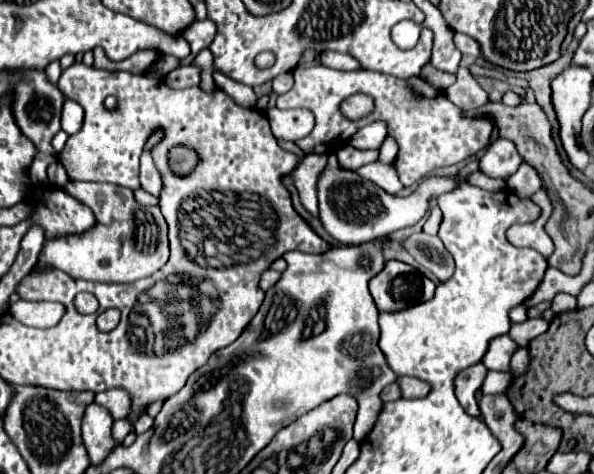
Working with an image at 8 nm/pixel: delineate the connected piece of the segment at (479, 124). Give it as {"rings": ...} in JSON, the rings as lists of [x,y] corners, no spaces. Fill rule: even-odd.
{"rings":[[[322,64],[312,68],[296,68],[294,72],[294,86],[290,92],[280,94],[278,108],[310,108],[316,116],[316,126],[310,132],[310,136],[296,140],[296,146],[304,154],[334,154],[342,146],[348,144],[348,140],[366,124],[384,120],[388,122],[388,134],[398,140],[400,152],[396,156],[396,170],[400,176],[400,182],[404,186],[412,186],[420,182],[424,176],[434,172],[436,168],[456,164],[464,160],[466,156],[478,154],[482,148],[490,144],[492,134],[492,122],[484,116],[480,118],[462,118],[460,108],[448,102],[448,98],[432,88],[422,78],[414,80],[400,80],[394,76],[386,76],[372,70],[356,70],[356,72],[342,72],[324,68]],[[404,88],[404,90],[402,90]],[[350,94],[368,94],[374,98],[376,108],[370,116],[350,122],[346,120],[338,106],[344,98]],[[384,108],[384,110],[382,110]]]}

